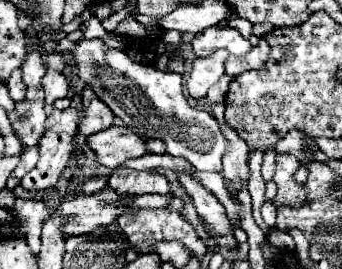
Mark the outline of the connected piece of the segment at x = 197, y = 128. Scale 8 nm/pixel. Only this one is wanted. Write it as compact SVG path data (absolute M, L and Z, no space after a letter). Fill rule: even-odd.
M81 39L73 59L77 61L81 81L89 83L95 93L99 93L99 99L125 123L125 127L139 133L139 137L161 139L169 155L187 159L197 171L221 171L221 157L227 139L221 135L211 113L189 107L179 73L167 73L145 63L133 63L123 51L107 47L101 39Z

